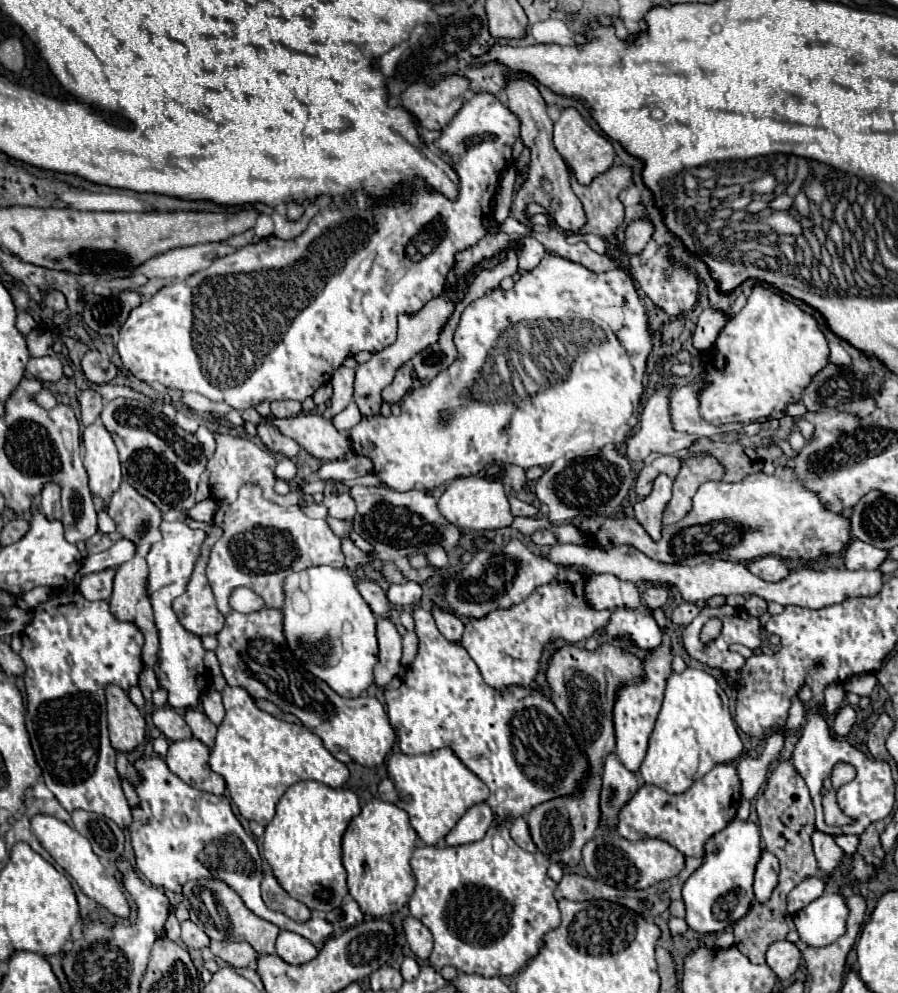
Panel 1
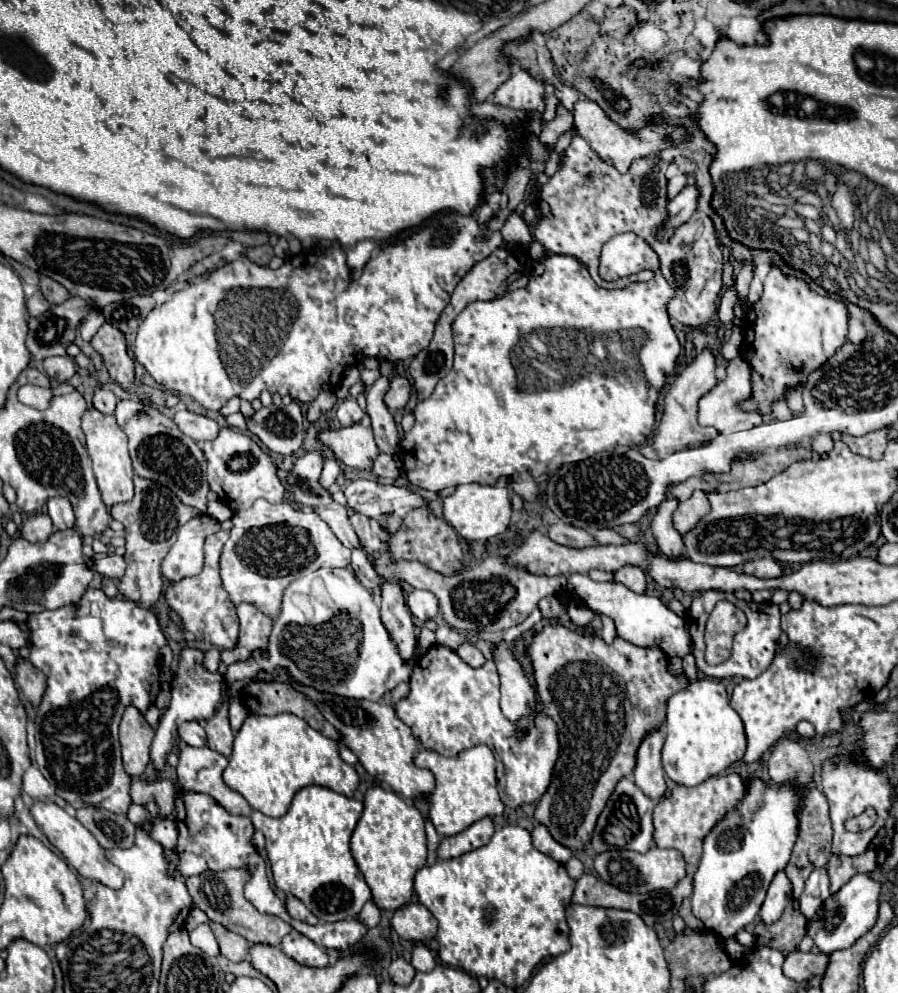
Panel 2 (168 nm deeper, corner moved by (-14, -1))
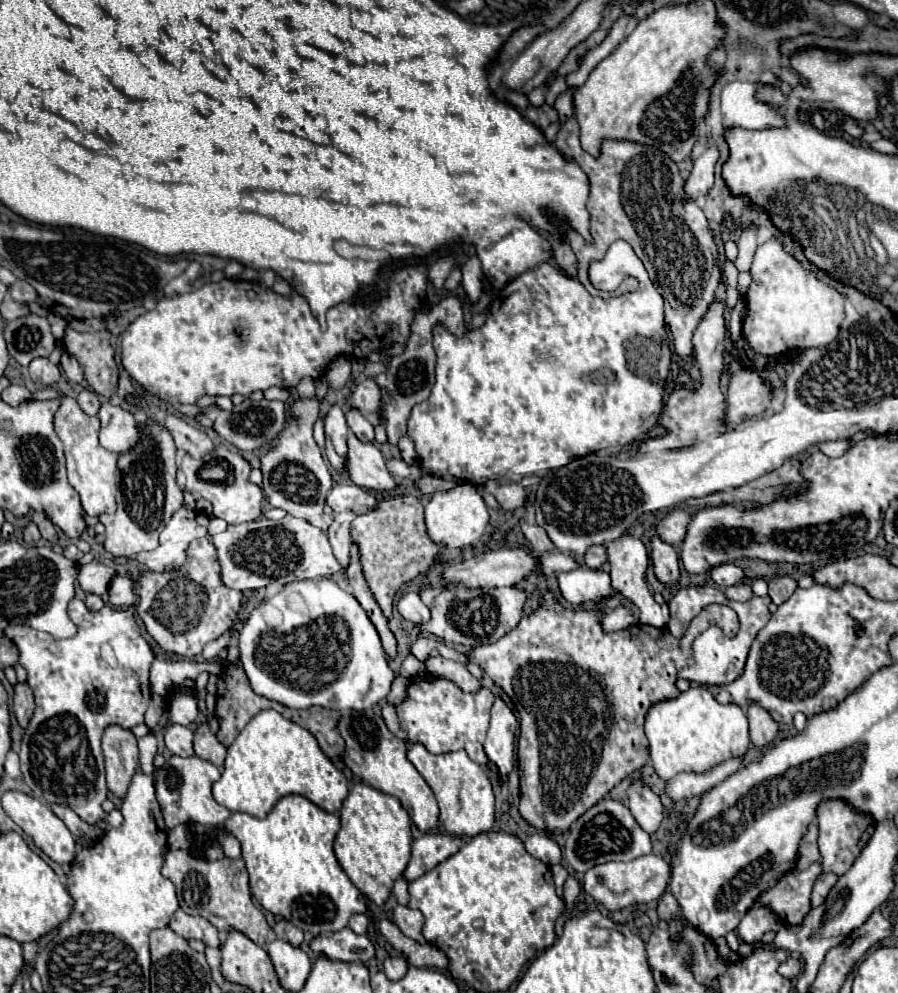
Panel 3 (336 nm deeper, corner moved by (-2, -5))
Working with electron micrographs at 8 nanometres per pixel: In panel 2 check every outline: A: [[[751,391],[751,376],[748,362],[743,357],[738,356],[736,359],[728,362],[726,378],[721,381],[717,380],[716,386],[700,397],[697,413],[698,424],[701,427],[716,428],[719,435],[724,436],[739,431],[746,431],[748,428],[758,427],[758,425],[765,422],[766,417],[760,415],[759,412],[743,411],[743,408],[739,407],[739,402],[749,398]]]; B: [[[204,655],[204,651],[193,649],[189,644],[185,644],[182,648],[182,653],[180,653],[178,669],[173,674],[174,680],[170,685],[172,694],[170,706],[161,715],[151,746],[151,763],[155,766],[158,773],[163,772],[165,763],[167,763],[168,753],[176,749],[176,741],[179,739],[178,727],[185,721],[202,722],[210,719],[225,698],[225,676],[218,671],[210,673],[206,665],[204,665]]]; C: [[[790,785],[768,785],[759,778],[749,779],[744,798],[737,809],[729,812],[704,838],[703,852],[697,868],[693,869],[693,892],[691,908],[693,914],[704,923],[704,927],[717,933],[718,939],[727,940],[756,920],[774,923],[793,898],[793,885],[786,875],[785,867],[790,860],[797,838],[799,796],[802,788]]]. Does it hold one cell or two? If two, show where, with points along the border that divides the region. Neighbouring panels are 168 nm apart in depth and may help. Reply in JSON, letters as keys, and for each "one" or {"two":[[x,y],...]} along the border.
{"A":"one","B":"one","C":{"two":[[784,870],[780,870],[771,879],[761,902],[758,918]]}}

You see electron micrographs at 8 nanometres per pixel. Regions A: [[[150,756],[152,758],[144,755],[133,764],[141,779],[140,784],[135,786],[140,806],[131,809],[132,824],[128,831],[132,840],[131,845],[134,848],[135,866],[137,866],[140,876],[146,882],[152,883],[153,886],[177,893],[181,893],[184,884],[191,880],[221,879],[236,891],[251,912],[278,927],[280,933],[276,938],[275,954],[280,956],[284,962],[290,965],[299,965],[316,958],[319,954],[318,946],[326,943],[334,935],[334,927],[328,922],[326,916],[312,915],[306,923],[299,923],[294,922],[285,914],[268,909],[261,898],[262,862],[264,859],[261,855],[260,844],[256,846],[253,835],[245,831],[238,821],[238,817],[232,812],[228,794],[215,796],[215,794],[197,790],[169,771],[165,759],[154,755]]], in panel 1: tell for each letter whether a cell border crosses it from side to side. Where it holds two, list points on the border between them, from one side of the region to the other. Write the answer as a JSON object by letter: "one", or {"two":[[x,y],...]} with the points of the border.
{"A":{"two":[[280,931],[295,931],[317,946]]}}

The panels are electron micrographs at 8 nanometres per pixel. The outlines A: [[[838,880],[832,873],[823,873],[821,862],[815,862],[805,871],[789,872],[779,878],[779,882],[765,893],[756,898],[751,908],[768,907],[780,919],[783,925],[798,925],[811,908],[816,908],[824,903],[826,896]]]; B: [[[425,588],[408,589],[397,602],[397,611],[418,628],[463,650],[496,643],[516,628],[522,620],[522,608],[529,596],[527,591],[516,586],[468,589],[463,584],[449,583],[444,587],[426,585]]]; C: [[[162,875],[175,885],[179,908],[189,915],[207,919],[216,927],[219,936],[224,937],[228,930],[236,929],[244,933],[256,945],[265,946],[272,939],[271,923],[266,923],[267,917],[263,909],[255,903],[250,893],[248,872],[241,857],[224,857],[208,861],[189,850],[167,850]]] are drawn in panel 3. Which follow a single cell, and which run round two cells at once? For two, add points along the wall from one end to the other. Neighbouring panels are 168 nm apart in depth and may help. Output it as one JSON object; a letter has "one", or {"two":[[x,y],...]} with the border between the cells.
{"A":{"two":[[822,871],[815,879],[811,888],[811,907]]},"B":{"two":[[418,590],[421,600],[430,611],[430,618],[418,627]]},"C":"one"}

